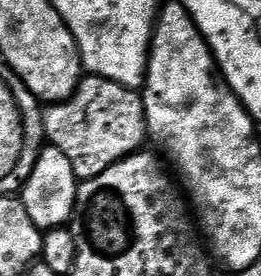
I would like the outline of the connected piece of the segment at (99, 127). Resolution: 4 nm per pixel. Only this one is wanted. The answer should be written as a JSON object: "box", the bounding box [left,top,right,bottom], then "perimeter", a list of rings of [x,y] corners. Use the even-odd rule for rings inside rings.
{"box":[42,74,148,181],"perimeter":[[[89,74],[83,75],[70,99],[51,103],[43,111],[42,125],[47,141],[68,157],[79,181],[104,174],[108,166],[134,155],[148,140],[141,95],[135,89],[120,86],[108,78]]]}

